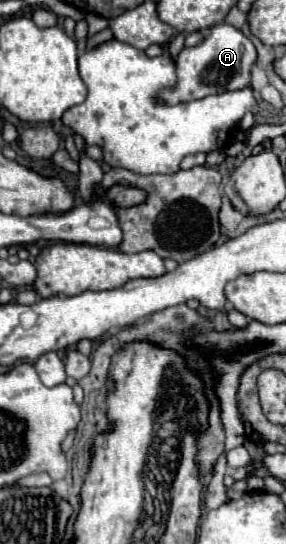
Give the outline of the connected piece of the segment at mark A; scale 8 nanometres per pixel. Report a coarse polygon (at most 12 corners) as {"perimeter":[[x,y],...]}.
{"perimeter":[[219,23],[177,57],[165,105],[249,85],[255,45]]}

